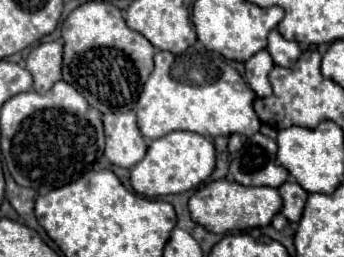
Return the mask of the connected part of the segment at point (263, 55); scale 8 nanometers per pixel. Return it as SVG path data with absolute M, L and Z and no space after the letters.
M266 49L258 51L254 57L246 61L246 75L244 75L246 83L254 89L258 97L268 97L272 93L272 87L268 81L268 73L272 71L272 67L274 67L274 61Z

